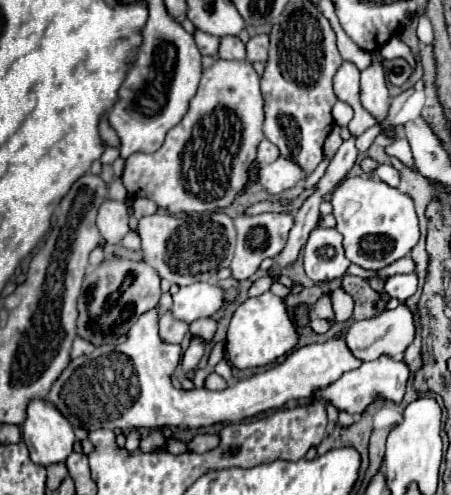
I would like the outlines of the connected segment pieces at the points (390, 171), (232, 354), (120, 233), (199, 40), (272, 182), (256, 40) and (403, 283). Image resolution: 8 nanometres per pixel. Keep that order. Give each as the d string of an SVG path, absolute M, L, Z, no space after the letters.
M380 164L380 166L374 170L374 176L376 176L378 180L386 182L386 184L392 186L392 188L398 188L398 184L400 184L400 176L398 176L396 168L390 166L390 164Z
M264 292L262 296L248 298L236 308L228 326L226 352L236 368L260 368L292 352L296 342L298 342L296 324L284 306L284 300L272 292Z
M104 200L104 204L98 210L96 226L102 234L102 238L108 244L118 244L128 232L128 212L124 202L114 202L114 200Z
M196 30L194 40L196 40L198 50L200 50L200 54L202 54L202 56L212 56L212 58L218 58L218 46L220 46L220 40L218 40L216 36Z
M278 158L276 162L262 166L258 174L258 182L270 192L270 194L280 194L282 190L294 188L300 180L304 178L304 172L298 164L292 164L288 158Z
M262 34L262 36L254 36L248 40L246 44L246 52L248 52L248 60L250 62L266 62L268 58L268 36Z
M394 274L384 284L384 292L392 298L398 298L400 302L410 298L416 292L416 288L418 288L418 276L416 274Z

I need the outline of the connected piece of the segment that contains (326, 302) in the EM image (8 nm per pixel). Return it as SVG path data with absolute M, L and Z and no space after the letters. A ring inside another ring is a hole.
M324 294L320 300L318 300L318 306L314 306L314 314L318 318L324 318L324 320L330 320L334 322L334 310L332 310L332 300L328 294Z

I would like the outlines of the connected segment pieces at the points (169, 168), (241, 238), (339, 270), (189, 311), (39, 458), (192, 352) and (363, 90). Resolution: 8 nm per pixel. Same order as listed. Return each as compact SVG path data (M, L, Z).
M216 60L202 72L196 96L186 116L154 154L136 152L126 158L122 182L128 198L150 198L168 214L220 210L234 202L248 182L248 168L256 160L262 134L260 78L246 60Z
M266 212L266 214L258 214L258 216L242 214L234 220L234 224L238 230L238 244L236 244L236 252L234 252L230 270L232 270L232 276L236 280L246 280L258 270L258 266L264 258L274 258L282 252L282 248L286 246L288 232L294 224L294 216L286 214L286 212L280 212L280 214Z
M314 228L304 250L304 270L314 282L330 282L342 278L350 266L350 260L344 256L342 236L336 228Z
M196 282L184 286L172 298L174 298L174 306L172 306L174 316L188 324L198 318L216 314L226 304L224 288L212 282Z
M32 400L22 426L22 440L34 464L50 466L66 462L76 442L68 420L46 400Z
M194 338L194 340L190 342L190 346L188 346L188 350L186 350L184 356L182 356L182 370L184 370L186 374L188 374L190 370L194 370L194 368L198 366L202 354L204 354L204 346L200 344L200 340Z
M372 52L372 64L362 72L360 80L360 102L378 124L388 118L390 108L390 94L386 88L382 60L384 58L380 56L380 52Z

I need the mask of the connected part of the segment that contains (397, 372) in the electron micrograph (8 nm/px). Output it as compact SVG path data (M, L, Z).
M380 356L372 362L364 362L360 368L352 372L346 372L340 380L330 384L328 388L318 390L314 396L332 402L338 410L346 410L348 414L362 414L372 402L378 400L390 400L394 404L400 404L406 392L408 378L410 378L410 368L404 360L392 360L390 356Z

